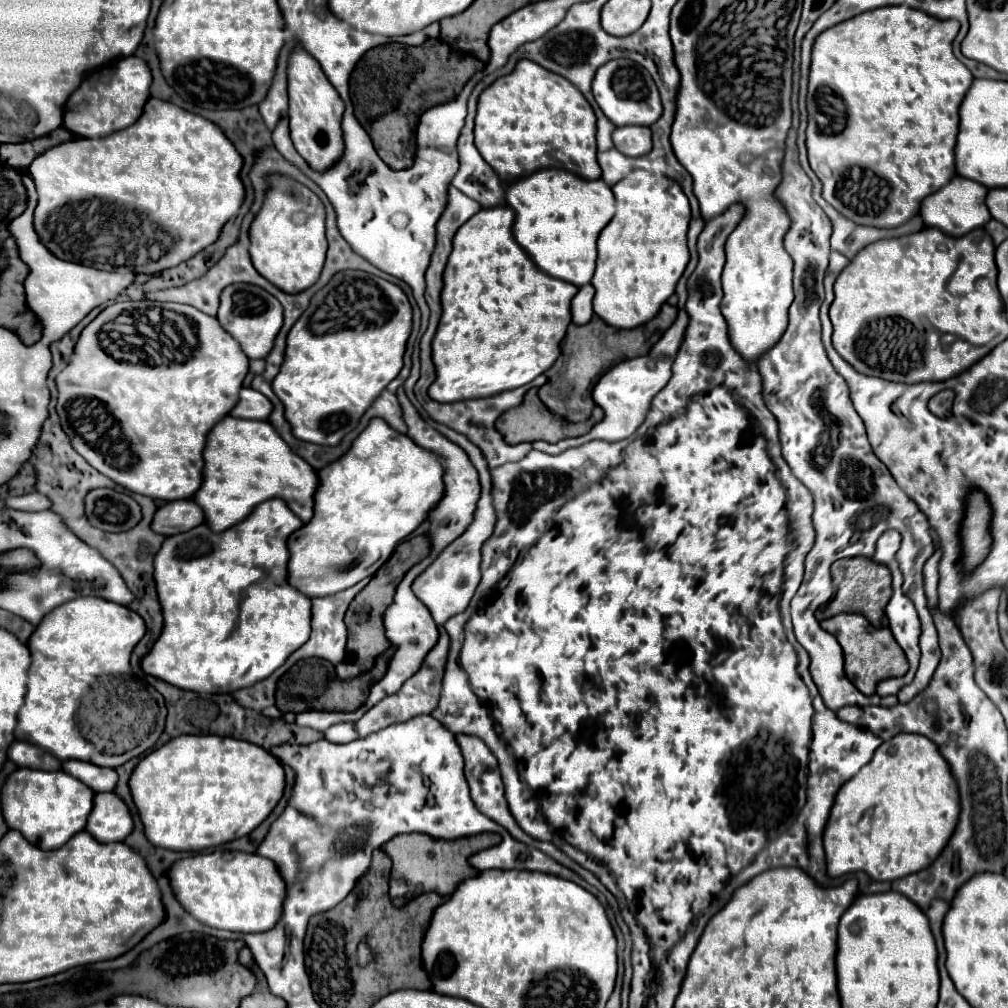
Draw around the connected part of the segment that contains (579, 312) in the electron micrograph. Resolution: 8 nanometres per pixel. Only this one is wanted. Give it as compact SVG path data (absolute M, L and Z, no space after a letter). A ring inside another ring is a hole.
M583 285L583 287L579 289L579 293L573 297L573 301L571 301L573 323L583 325L583 323L587 323L587 321L593 317L593 305L591 305L593 295L595 295L593 285Z

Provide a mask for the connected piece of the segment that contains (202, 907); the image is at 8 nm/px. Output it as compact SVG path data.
M243 851L197 853L175 861L169 871L169 885L175 899L203 925L237 933L269 931L279 915L285 897L285 883L273 861Z

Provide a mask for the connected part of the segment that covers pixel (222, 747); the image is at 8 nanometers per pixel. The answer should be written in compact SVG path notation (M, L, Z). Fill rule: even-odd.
M179 735L145 755L129 775L131 797L141 815L145 837L155 847L171 851L203 851L245 837L273 811L283 787L285 773L277 757L249 741L219 735Z

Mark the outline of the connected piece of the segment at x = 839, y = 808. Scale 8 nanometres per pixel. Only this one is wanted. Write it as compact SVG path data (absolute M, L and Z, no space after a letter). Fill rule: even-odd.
M899 733L879 745L871 763L835 795L823 833L827 875L865 871L875 881L895 881L933 863L959 819L959 793L947 761L923 735Z

